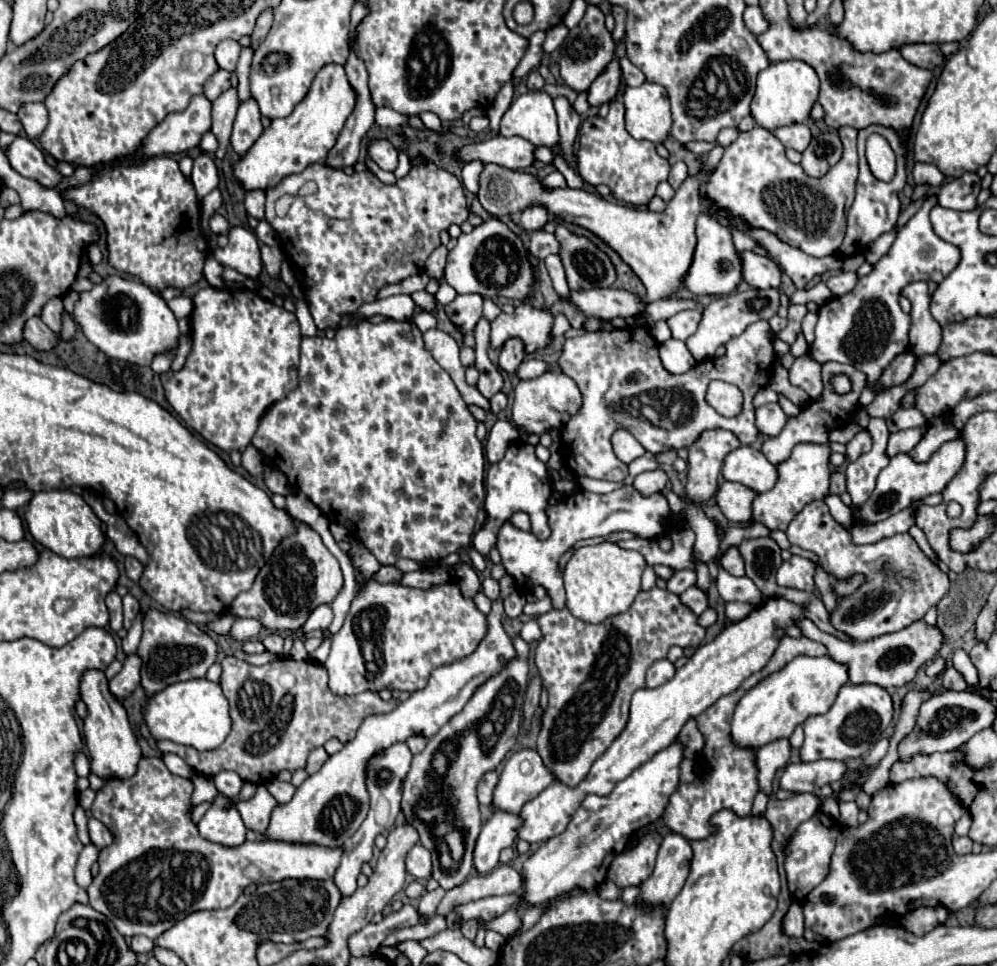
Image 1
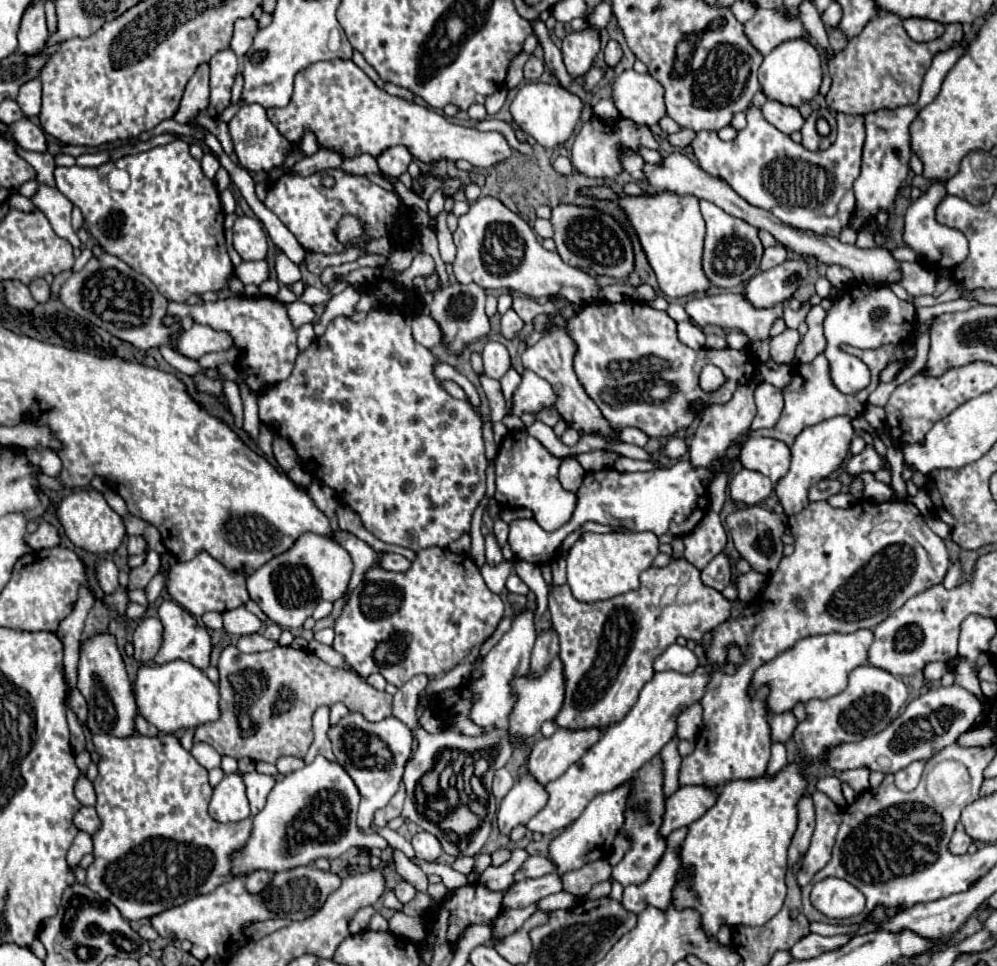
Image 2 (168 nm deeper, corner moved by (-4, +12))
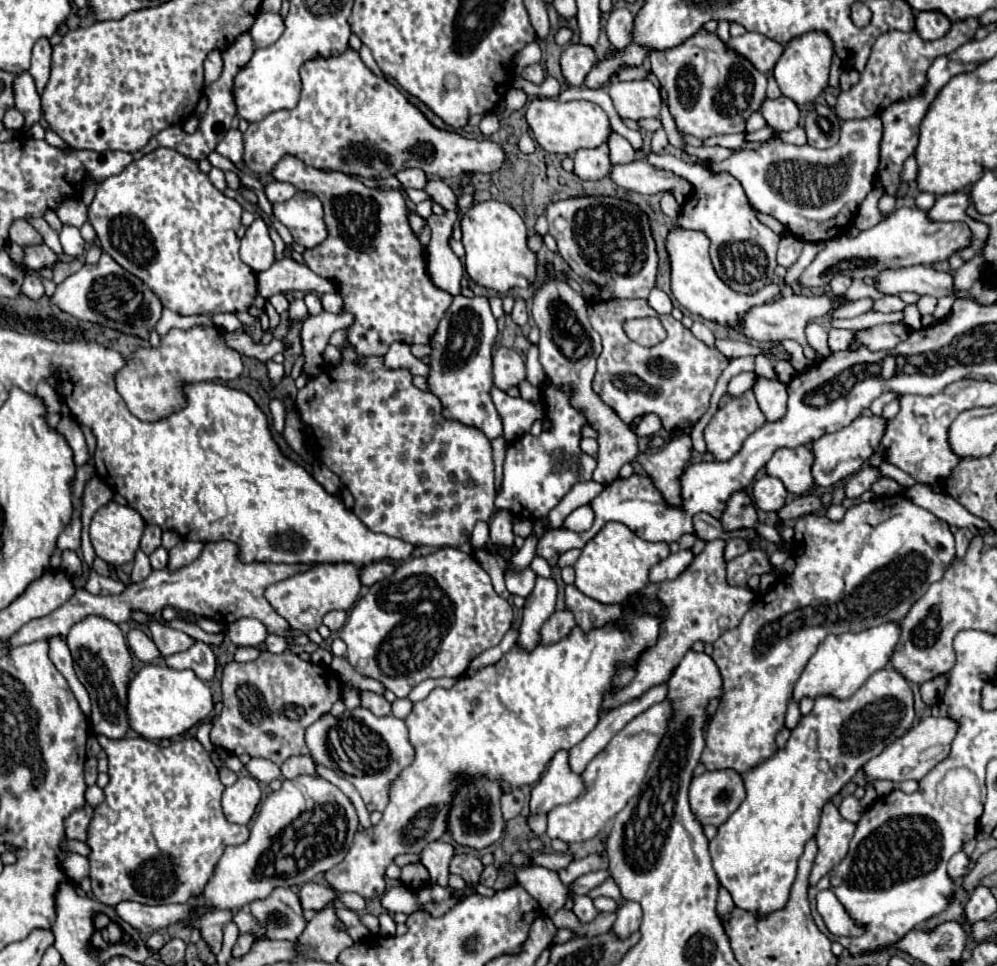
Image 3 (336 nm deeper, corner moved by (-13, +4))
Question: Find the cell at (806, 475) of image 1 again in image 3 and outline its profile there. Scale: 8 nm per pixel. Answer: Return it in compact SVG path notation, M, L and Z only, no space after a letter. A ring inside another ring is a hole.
M860 415L848 427L836 431L836 433L822 435L818 441L814 441L814 445L812 445L812 451L814 451L812 475L814 475L816 485L830 487L830 485L850 477L852 473L856 473L862 467L862 463L868 461L870 455L878 449L882 435L886 433L886 425L888 425L888 421L882 415L870 415L870 417Z

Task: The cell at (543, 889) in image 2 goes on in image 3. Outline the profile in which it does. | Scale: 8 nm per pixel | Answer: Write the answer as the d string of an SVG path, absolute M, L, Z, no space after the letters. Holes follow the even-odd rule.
M592 871L590 875L582 875L580 879L576 879L576 881L570 885L570 889L574 889L576 893L586 895L586 893L590 893L594 887L598 887L602 881L606 881L608 875L610 875L608 871Z

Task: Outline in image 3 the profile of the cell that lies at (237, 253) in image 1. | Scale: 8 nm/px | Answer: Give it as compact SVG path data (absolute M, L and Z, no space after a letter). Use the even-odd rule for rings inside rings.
M256 217L254 223L246 229L240 245L240 259L254 273L266 271L274 263L274 243L268 233L268 225L262 217Z

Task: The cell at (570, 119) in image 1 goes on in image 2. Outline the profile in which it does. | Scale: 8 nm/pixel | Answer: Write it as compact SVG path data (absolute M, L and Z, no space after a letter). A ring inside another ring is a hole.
M533 21L533 31L535 31L535 35L539 37L539 45L541 45L543 51L545 51L545 65L551 69L551 73L555 75L555 79L559 81L559 85L567 89L567 87L573 83L573 77L567 73L565 63L563 63L563 57L561 57L561 51L557 49L557 45L553 45L545 23Z

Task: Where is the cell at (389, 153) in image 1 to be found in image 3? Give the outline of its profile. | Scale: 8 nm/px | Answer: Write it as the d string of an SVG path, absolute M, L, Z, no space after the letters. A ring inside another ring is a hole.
M404 169L404 171L396 173L396 179L408 189L424 189L428 183L426 173L418 171L418 169Z

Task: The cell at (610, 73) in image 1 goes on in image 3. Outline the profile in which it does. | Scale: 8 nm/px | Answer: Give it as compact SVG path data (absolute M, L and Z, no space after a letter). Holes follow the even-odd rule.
M614 9L614 11L610 11L606 33L608 33L610 43L616 49L624 49L630 43L632 23L634 23L634 15L628 9Z

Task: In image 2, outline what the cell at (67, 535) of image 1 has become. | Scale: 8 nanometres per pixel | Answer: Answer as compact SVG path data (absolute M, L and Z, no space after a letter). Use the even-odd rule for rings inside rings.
M95 489L69 493L67 497L63 497L57 503L55 513L57 513L57 519L59 519L65 535L69 537L69 541L75 547L81 547L89 553L101 555L101 553L107 553L107 551L115 551L125 537L125 527L123 527L121 517L107 505L105 497Z

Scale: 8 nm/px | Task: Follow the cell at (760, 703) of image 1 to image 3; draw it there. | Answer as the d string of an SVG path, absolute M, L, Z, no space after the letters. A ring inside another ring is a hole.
M882 623L878 627L870 627L860 633L842 633L842 635L828 635L810 657L806 669L802 671L796 687L794 699L800 701L802 697L818 697L818 695L834 695L838 699L846 699L854 695L866 679L884 669L894 653L894 647L900 639L900 623Z

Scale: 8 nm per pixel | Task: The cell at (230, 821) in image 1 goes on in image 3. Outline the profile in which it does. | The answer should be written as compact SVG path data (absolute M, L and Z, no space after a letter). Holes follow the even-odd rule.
M250 775L238 777L238 781L230 787L226 787L222 795L222 807L228 821L238 825L248 825L252 819L256 805L260 801L260 787L258 781Z

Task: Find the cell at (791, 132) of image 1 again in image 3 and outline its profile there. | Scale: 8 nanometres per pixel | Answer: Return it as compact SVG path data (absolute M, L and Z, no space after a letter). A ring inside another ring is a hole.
M780 95L778 99L764 99L760 113L764 115L766 123L776 129L776 131L790 131L794 127L798 127L798 119L800 119L800 111L796 107L796 103L784 95Z

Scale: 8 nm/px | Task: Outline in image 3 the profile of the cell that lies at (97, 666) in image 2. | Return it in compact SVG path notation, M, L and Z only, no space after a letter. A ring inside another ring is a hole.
M88 615L86 619L74 623L66 635L66 643L70 647L74 659L74 671L80 683L86 687L92 701L90 723L94 733L102 733L110 739L122 739L128 731L128 715L126 715L126 689L132 671L132 657L126 645L126 637L120 627L110 619L100 615Z

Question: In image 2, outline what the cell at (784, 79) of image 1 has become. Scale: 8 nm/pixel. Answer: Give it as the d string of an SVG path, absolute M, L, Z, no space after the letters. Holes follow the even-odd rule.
M791 39L775 47L769 55L765 55L759 67L759 83L767 99L785 103L789 107L801 107L811 101L819 93L821 85L821 59L817 49L805 39Z

